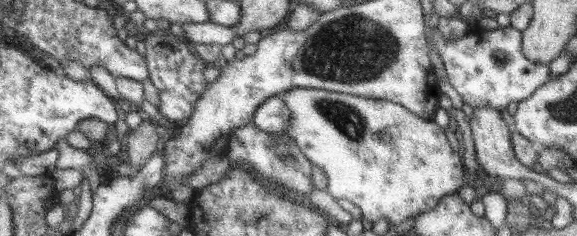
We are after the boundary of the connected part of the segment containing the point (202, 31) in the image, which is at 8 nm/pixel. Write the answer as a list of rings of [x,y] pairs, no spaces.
[[[209,20],[200,23],[180,24],[184,39],[189,43],[229,44],[235,37],[232,27],[215,24]]]

